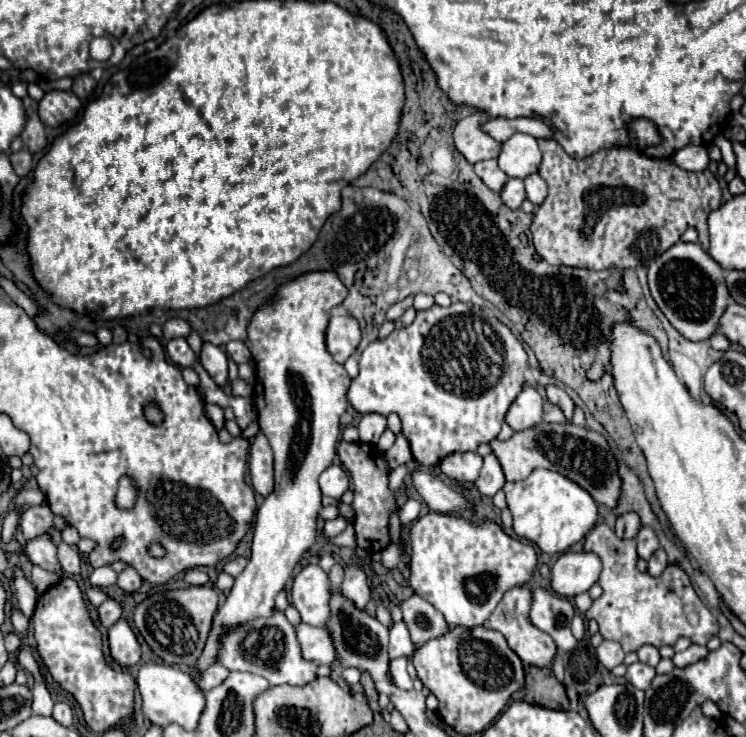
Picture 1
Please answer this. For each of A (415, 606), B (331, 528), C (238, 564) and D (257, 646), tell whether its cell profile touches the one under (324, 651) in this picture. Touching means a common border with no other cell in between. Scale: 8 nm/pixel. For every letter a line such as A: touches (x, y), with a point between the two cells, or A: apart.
A: apart
B: apart
C: apart
D: touches (300, 649)

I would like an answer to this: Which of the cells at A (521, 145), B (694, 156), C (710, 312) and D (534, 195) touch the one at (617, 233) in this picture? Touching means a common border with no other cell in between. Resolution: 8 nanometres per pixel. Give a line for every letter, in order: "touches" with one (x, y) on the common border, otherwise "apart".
A: touches (540, 153)
B: touches (684, 168)
C: touches (664, 251)
D: touches (546, 185)

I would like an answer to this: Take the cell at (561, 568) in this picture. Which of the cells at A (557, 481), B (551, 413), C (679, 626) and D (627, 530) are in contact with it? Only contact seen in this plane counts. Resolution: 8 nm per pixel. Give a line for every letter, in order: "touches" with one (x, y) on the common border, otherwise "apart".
A: touches (564, 552)
B: apart
C: touches (598, 557)
D: apart

